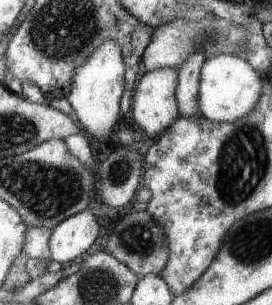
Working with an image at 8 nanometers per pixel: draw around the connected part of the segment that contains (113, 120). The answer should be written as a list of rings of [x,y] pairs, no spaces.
[[[115,40],[103,42],[87,59],[76,69],[73,76],[71,92],[65,94],[66,100],[74,109],[74,118],[79,124],[81,132],[93,143],[99,146],[110,139],[114,126],[120,123],[120,98],[124,92],[124,66],[122,48]]]

